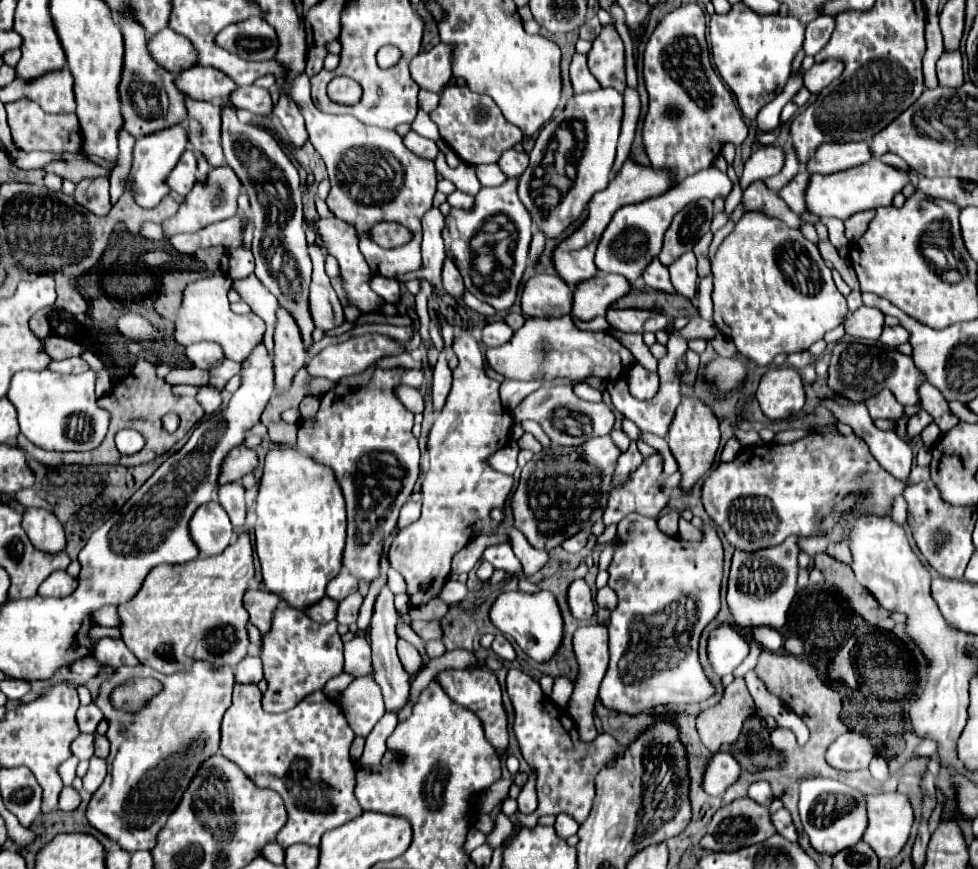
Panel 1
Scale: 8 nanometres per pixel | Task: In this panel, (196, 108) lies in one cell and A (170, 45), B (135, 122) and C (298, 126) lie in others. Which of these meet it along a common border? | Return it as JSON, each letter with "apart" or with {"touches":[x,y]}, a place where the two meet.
{"A":"apart","B":{"touches":[186,110]},"C":"apart"}

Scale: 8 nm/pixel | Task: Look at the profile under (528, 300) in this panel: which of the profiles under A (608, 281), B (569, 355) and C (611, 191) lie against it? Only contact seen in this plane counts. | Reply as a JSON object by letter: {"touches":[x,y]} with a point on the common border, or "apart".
{"A":{"touches":[571,300]},"B":{"touches":[548,317]},"C":{"touches":[566,283]}}

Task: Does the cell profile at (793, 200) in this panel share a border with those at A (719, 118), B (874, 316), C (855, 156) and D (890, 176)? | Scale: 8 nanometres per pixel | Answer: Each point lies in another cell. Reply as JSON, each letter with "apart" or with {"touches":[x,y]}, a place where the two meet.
{"A":"apart","B":"apart","C":{"touches":[806,168]},"D":{"touches":[804,192]}}

